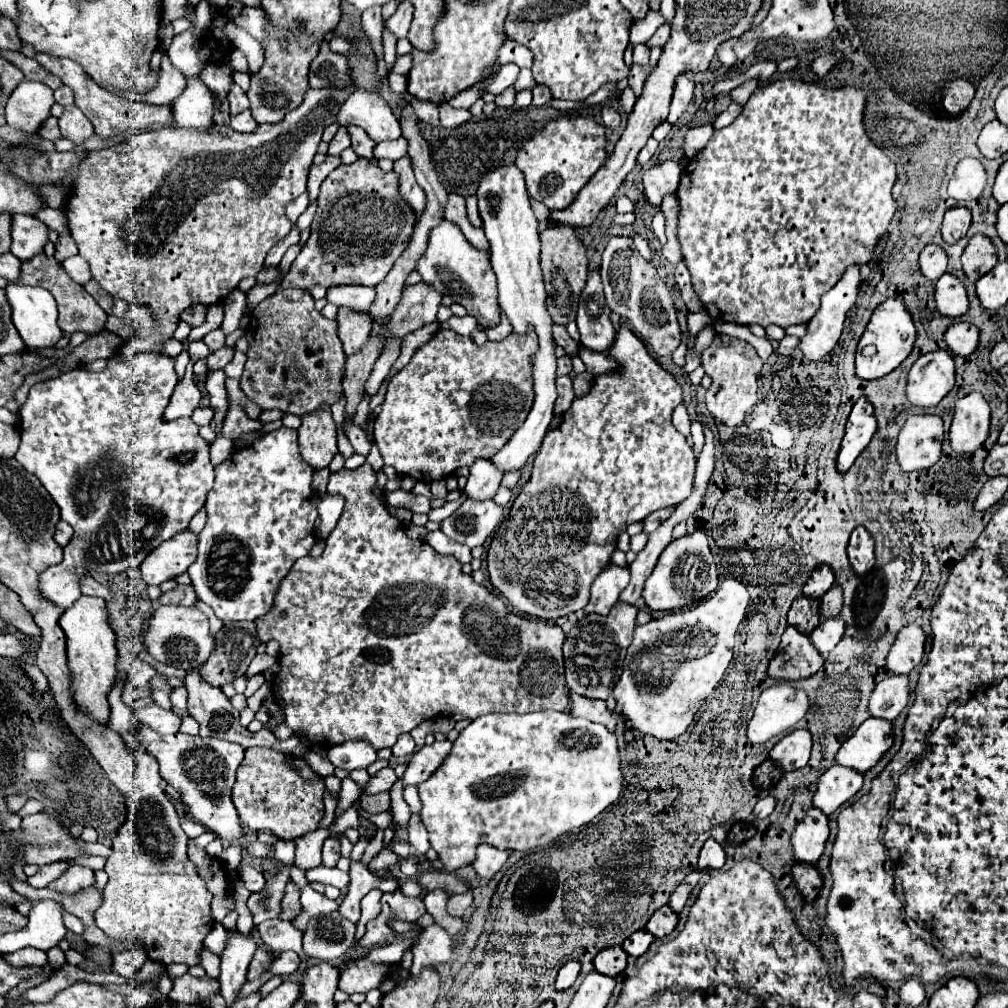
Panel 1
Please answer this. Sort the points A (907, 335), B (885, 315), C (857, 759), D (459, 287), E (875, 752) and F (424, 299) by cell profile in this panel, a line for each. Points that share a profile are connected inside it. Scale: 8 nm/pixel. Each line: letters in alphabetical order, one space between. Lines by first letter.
A B
C E
D
F

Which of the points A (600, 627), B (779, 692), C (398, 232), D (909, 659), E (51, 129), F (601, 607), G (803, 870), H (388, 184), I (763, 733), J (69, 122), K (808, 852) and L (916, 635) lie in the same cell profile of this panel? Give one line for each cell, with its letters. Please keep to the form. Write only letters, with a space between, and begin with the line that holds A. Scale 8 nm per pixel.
A
B I
C H
D L
E
F
G
J
K

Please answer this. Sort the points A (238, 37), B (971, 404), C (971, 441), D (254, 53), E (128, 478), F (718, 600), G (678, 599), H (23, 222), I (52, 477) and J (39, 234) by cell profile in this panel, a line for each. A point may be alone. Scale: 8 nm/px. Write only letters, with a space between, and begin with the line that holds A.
A D
B C
E I
F
G
H J

